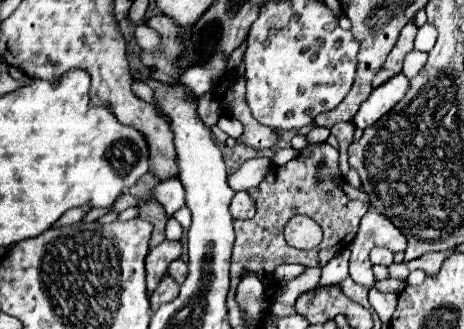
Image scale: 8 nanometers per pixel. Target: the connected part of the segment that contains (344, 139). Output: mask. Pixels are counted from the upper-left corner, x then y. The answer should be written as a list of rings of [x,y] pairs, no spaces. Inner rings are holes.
[[[349,122],[335,124],[329,130],[333,140],[337,142],[341,158],[339,158],[337,148],[333,148],[329,142],[321,142],[313,148],[309,158],[291,160],[285,166],[273,166],[269,174],[265,176],[265,180],[249,192],[257,204],[257,214],[253,220],[235,222],[235,246],[233,246],[233,256],[231,256],[231,292],[235,292],[241,272],[245,268],[253,268],[253,272],[257,272],[263,280],[267,296],[271,296],[275,292],[275,288],[271,286],[273,286],[273,270],[277,264],[289,262],[289,264],[303,264],[303,266],[325,266],[335,254],[344,250],[341,250],[341,247],[351,243],[359,230],[361,218],[370,205],[360,200],[351,200],[335,184],[335,176],[341,176],[341,174],[345,176],[349,170],[347,148],[353,142],[353,130],[355,126],[351,126]],[[319,162],[327,162],[327,172],[323,174],[321,182],[315,182]],[[339,166],[341,166],[341,174],[339,174]],[[295,214],[305,214],[323,228],[323,242],[317,248],[297,250],[285,242],[283,228],[289,222],[289,218],[293,218]],[[337,244],[341,244],[341,247],[337,247]]]

